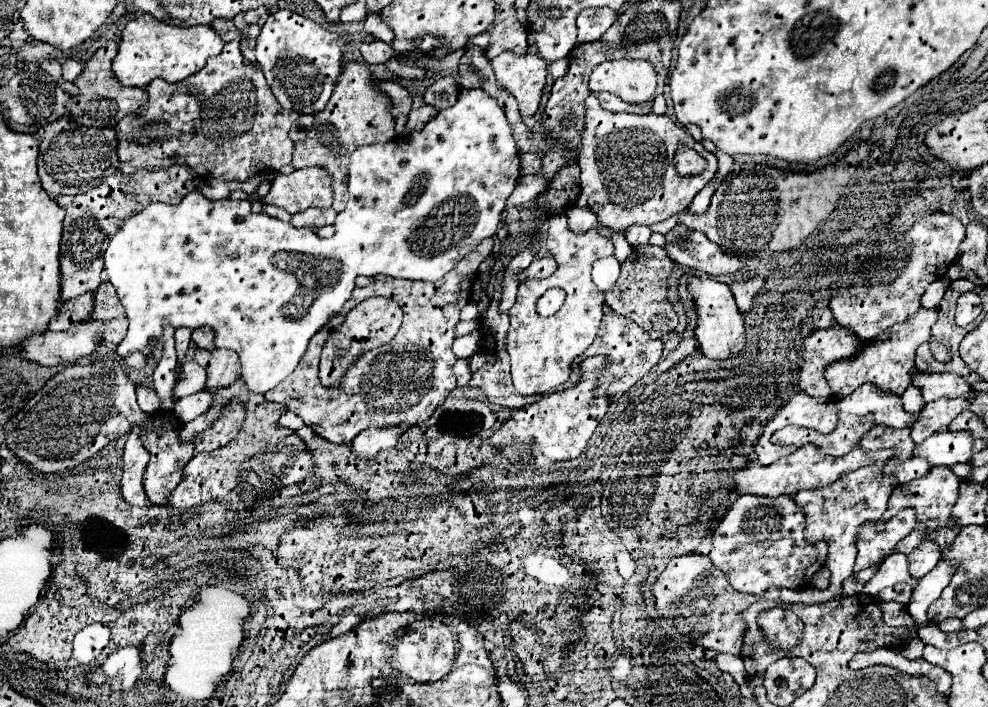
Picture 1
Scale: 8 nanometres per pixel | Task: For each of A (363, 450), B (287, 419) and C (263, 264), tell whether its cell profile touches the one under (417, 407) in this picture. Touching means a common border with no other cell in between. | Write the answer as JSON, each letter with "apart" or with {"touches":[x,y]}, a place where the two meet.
{"A":{"touches":[375,427]},"B":{"touches":[297,415]},"C":{"touches":[439,278]}}

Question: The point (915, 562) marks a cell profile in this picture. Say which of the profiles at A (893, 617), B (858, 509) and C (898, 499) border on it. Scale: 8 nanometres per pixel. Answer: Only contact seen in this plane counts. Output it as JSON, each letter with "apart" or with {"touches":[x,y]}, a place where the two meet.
{"A":"apart","B":"apart","C":{"touches":[936,542]}}

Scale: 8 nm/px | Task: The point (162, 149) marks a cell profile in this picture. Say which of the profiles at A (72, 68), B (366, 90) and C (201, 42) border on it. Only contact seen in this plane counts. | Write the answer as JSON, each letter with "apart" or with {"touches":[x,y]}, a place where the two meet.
{"A":"apart","B":{"touches":[291,152]},"C":{"touches":[190,75]}}

